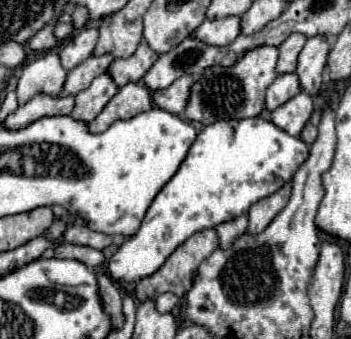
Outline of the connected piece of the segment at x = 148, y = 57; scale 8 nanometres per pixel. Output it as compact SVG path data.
M142 41L132 57L114 59L112 65L108 67L108 75L114 79L114 83L118 87L122 87L126 83L140 81L144 77L144 73L154 65L156 59L158 59L158 55L154 51L150 51L146 41Z

